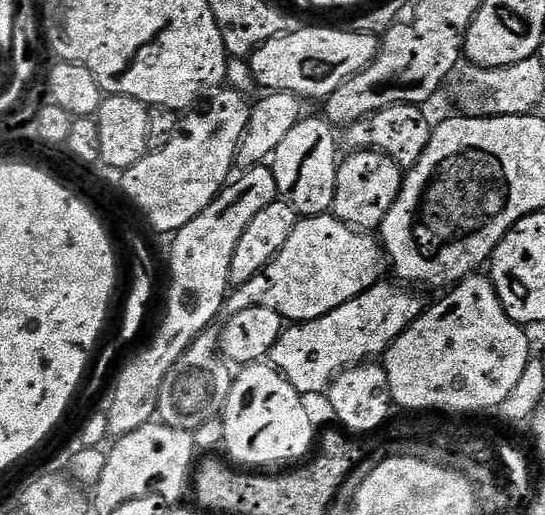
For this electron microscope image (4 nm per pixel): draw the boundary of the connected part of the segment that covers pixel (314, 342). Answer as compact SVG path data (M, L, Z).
M401 283L374 284L364 294L352 298L352 302L344 302L344 306L336 306L328 314L320 318L312 318L291 323L283 327L276 346L272 346L268 357L269 363L298 392L325 393L341 372L353 368L356 364L365 364L381 357L390 344L404 334L404 330L416 318L426 311L427 301L417 296L417 291L403 286Z

